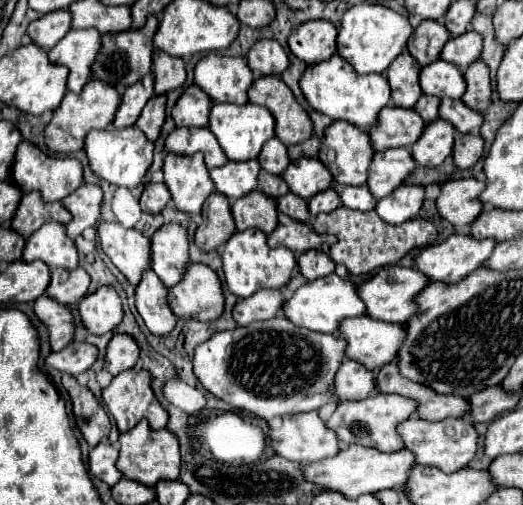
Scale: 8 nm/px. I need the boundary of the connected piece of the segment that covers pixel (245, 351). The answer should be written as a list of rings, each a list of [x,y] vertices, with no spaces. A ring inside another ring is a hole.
[[[275,316],[271,320],[253,322],[249,326],[237,326],[235,330],[225,330],[213,334],[209,342],[203,342],[195,350],[193,358],[193,374],[203,384],[207,392],[217,396],[219,400],[227,402],[231,408],[251,412],[259,418],[277,418],[295,412],[309,412],[317,410],[327,402],[335,402],[331,390],[333,376],[337,366],[345,358],[345,342],[333,334],[311,332],[305,328],[297,328],[285,316]]]

